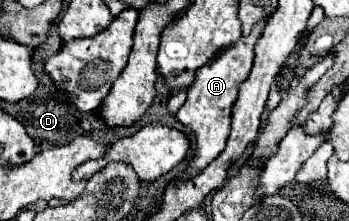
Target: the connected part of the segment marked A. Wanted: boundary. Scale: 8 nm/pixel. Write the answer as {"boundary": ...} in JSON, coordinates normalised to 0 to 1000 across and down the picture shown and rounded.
{"boundary":[[[742,95],[742,113],[731,113],[731,131],[719,131],[719,149],[708,167],[691,167],[679,195],[656,204],[650,231],[628,240],[622,267],[605,267],[559,339],[559,385],[547,385],[547,403],[536,412],[536,457],[507,502],[507,548],[559,611],[559,701],[542,729],[542,756],[530,774],[519,774],[519,792],[501,819],[547,810],[564,783],[576,783],[593,756],[593,738],[605,738],[633,692],[633,674],[645,665],[645,638],[650,638],[656,584],[662,584],[656,502],[679,448],[679,394],[719,330],[725,213],[731,213],[736,176],[748,167],[759,104],[765,95]]]}

